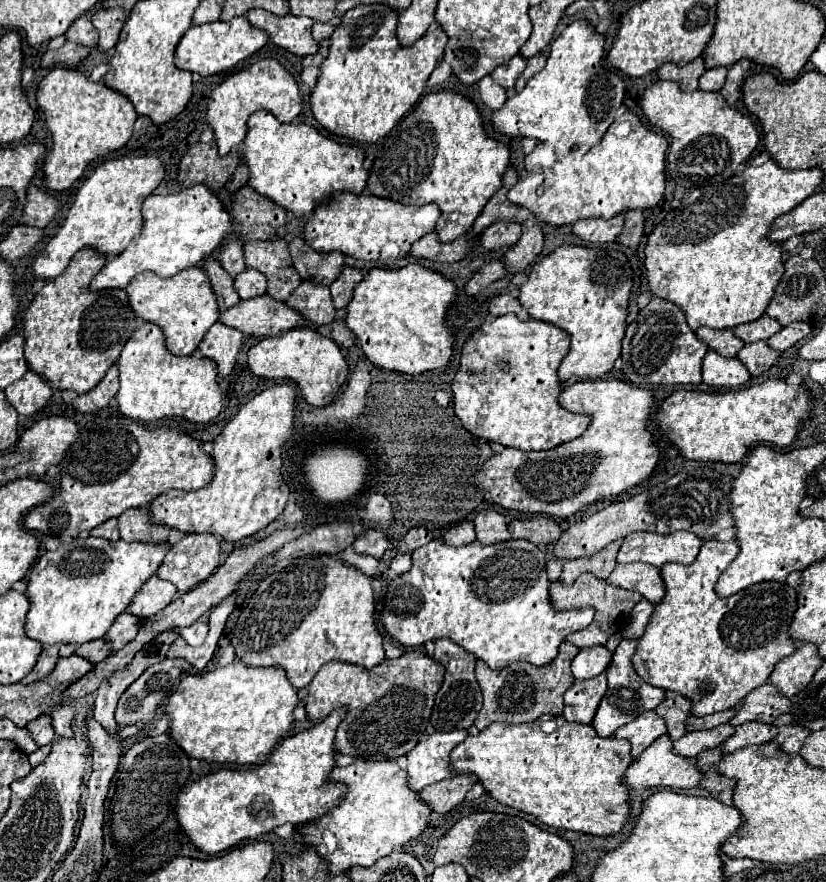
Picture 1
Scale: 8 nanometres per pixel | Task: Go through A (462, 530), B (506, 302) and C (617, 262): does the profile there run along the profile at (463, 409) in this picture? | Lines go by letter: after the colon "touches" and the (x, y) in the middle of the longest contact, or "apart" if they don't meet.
A: apart
B: touches (515, 315)
C: touches (569, 344)

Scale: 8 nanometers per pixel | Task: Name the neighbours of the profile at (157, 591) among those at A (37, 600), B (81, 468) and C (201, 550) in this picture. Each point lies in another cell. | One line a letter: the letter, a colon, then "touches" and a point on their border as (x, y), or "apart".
A: touches (139, 591)
B: apart
C: touches (167, 581)

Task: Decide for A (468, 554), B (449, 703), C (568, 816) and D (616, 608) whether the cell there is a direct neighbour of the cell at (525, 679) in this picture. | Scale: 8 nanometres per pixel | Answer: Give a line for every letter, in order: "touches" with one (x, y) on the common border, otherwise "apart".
A: touches (520, 661)
B: touches (480, 690)
C: touches (519, 723)
D: touches (573, 643)

